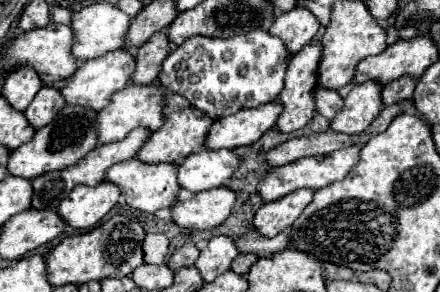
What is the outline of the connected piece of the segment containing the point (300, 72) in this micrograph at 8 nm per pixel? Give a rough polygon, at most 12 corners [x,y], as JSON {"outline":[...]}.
{"outline":[[320,40],[292,56],[276,122],[282,132],[306,126],[314,112]]}

